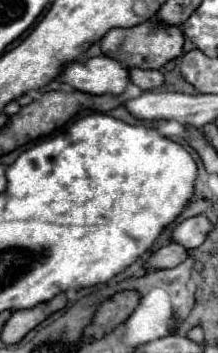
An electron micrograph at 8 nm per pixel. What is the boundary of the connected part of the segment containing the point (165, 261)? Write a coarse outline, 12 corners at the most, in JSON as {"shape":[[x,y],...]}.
{"shape":[[179,243],[163,245],[145,269],[177,267],[189,257]]}

